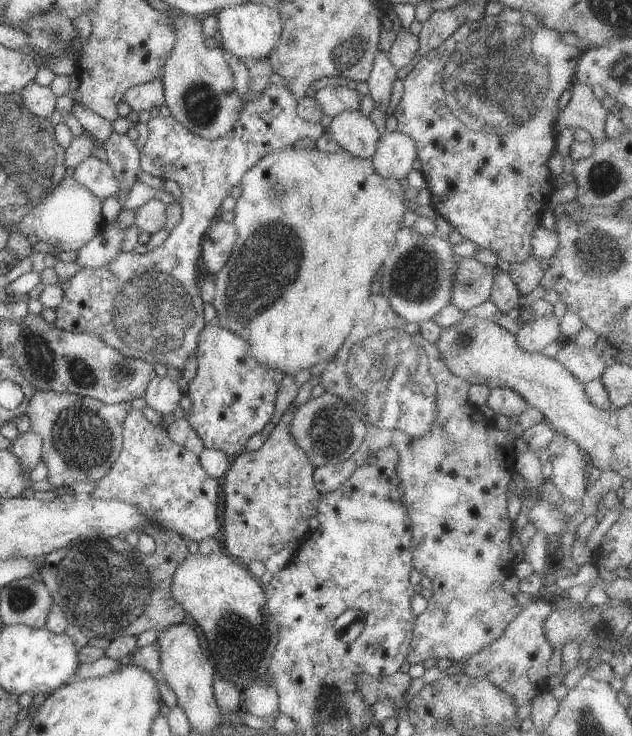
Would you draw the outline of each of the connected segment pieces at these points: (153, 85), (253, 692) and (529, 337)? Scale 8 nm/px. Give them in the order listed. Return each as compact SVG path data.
M160 77L144 84L135 85L124 92L123 102L137 113L152 111L165 104L165 91Z
M265 679L254 682L244 690L243 708L250 714L260 718L278 716L279 698L276 688Z
M555 315L536 316L530 324L520 326L515 338L520 349L541 353L552 342L561 341L560 319Z

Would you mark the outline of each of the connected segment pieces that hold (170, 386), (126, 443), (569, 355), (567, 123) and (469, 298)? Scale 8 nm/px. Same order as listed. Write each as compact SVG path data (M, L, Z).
M169 375L160 378L156 376L148 384L145 399L148 407L162 415L170 414L181 405L181 399L184 395L180 380L174 382Z
M132 410L124 420L123 448L110 471L98 482L98 486L87 495L99 500L122 500L140 508L144 516L150 516L167 531L181 535L188 541L198 543L220 536L222 532L222 479L212 478L200 465L199 456L175 444L168 432L146 420L142 410Z
M572 340L562 341L555 360L584 384L601 377L609 365L606 354L596 349L580 348Z
M573 82L570 90L572 99L559 114L556 129L560 131L565 128L583 129L593 140L607 138L604 124L609 111L604 109L601 101L593 94L592 88L586 84Z
M458 258L458 268L452 284L451 305L464 313L488 300L494 285L494 272L476 258Z

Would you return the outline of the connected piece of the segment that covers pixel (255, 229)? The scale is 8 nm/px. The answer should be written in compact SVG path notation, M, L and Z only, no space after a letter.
M292 147L270 152L244 174L240 185L242 186L242 194L240 194L233 210L235 215L233 224L238 230L236 245L224 267L214 274L216 294L213 305L217 311L216 323L224 329L242 336L250 344L248 352L258 364L280 370L284 376L295 376L300 370L310 371L315 365L321 364L320 362L326 362L330 356L332 360L337 354L338 348L341 348L347 340L359 315L365 308L369 296L372 295L370 286L372 286L374 274L378 274L376 278L379 277L382 262L386 260L386 256L390 254L390 250L394 246L396 232L405 227L403 220L404 214L407 212L404 205L405 190L398 179L386 179L379 176L374 169L372 157L368 159L358 158L341 148L331 154L321 152L316 147L312 150L304 150L304 148L296 150Z

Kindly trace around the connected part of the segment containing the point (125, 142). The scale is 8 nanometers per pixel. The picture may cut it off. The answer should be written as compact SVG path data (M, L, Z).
M116 132L110 134L102 146L108 155L107 163L114 170L116 178L120 180L120 192L117 199L123 204L140 173L140 151L127 135Z

